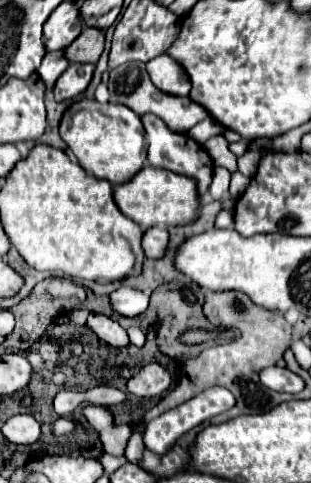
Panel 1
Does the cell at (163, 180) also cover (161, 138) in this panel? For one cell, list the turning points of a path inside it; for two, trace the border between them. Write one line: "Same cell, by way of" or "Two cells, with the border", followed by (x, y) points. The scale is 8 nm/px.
Two cells, with the border (147, 164), (192, 178), (196, 181), (196, 189), (199, 196), (203, 199)

